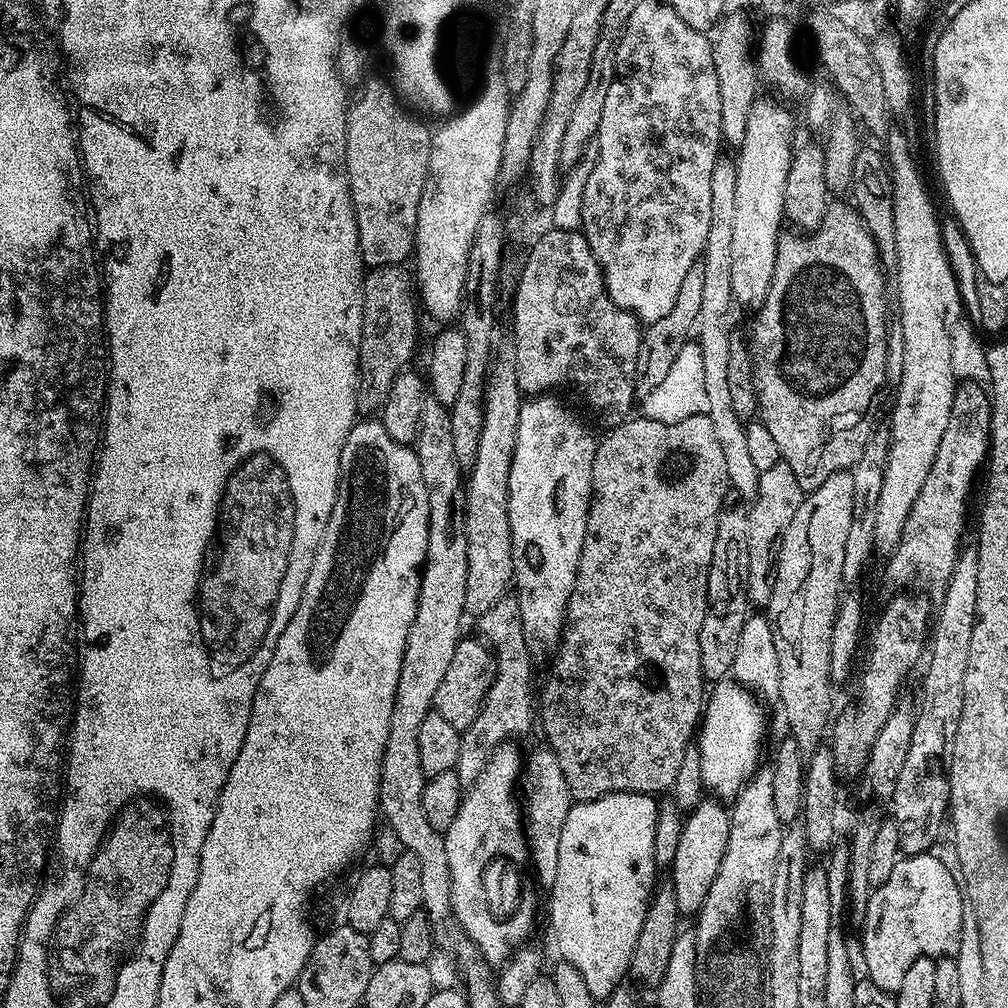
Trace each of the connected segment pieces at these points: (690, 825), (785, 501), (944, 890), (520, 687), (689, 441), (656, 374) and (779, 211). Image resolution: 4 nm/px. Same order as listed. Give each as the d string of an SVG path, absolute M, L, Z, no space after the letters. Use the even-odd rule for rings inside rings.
M702 799L696 808L685 815L682 839L678 841L674 862L670 865L674 898L678 898L678 906L684 914L699 913L700 907L706 902L706 894L710 894L710 885L718 874L718 866L722 866L722 854L726 854L726 842L730 838L729 809L719 799L711 799Z
M780 459L770 470L760 473L756 497L748 509L746 526L746 574L748 575L748 598L753 605L766 606L774 594L776 581L776 556L780 553L780 544L784 541L786 526L790 526L798 506L802 506L805 492L794 478L794 470L785 460Z
M931 851L919 852L916 856L904 856L894 866L894 870L890 874L890 878L886 878L886 882L882 882L882 886L871 889L869 904L866 906L865 920L862 925L864 932L864 968L867 979L873 980L878 986L882 986L884 990L895 993L898 986L902 986L902 978L906 974L906 970L910 970L910 965L918 959L919 956L930 956L933 958L941 957L945 954L955 953L956 947L960 944L960 927L962 926L962 914L966 907L966 896L962 891L961 881L954 878L954 874L950 874L950 870L946 870L946 866L941 862L939 855L933 854Z
M515 595L503 596L490 610L479 613L479 635L483 637L496 658L494 682L480 707L478 718L460 737L458 762L455 770L460 775L461 784L467 786L482 774L490 754L499 744L511 741L512 736L520 736L534 728L534 688L532 692L532 664L534 658L526 646L522 634L522 610Z
M640 414L623 420L618 427L607 429L603 434L605 436L599 437L592 459L592 505L588 507L582 554L564 615L564 635L560 637L560 644L551 657L552 669L548 672L548 681L544 689L538 692L539 727L540 724L544 727L547 747L558 758L558 766L562 766L562 774L566 774L566 786L570 786L570 794L576 802L593 800L611 792L664 794L671 789L678 775L678 766L681 765L686 746L693 743L697 735L706 703L706 681L702 674L698 634L702 634L702 618L706 618L708 609L708 575L710 562L714 558L718 518L730 490L726 457L722 454L714 434L714 425L707 414L682 418L682 422L673 424L647 420Z
M698 262L690 266L682 286L678 286L678 299L674 301L670 314L666 314L666 318L658 318L658 322L643 329L638 350L638 366L634 374L634 390L637 397L648 396L650 390L654 390L665 380L666 373L670 371L670 366L674 366L682 346L689 343L696 327L698 310L702 310L702 293L704 293L704 271L702 263Z
M757 98L747 119L746 136L738 147L737 157L734 158L736 168L736 188L734 190L734 238L731 248L730 286L732 299L737 305L755 309L766 298L770 290L770 278L774 278L774 258L778 237L782 235L784 219L784 199L786 198L786 174L790 174L790 162L794 151L792 144L792 116L781 103L775 99L764 100Z

